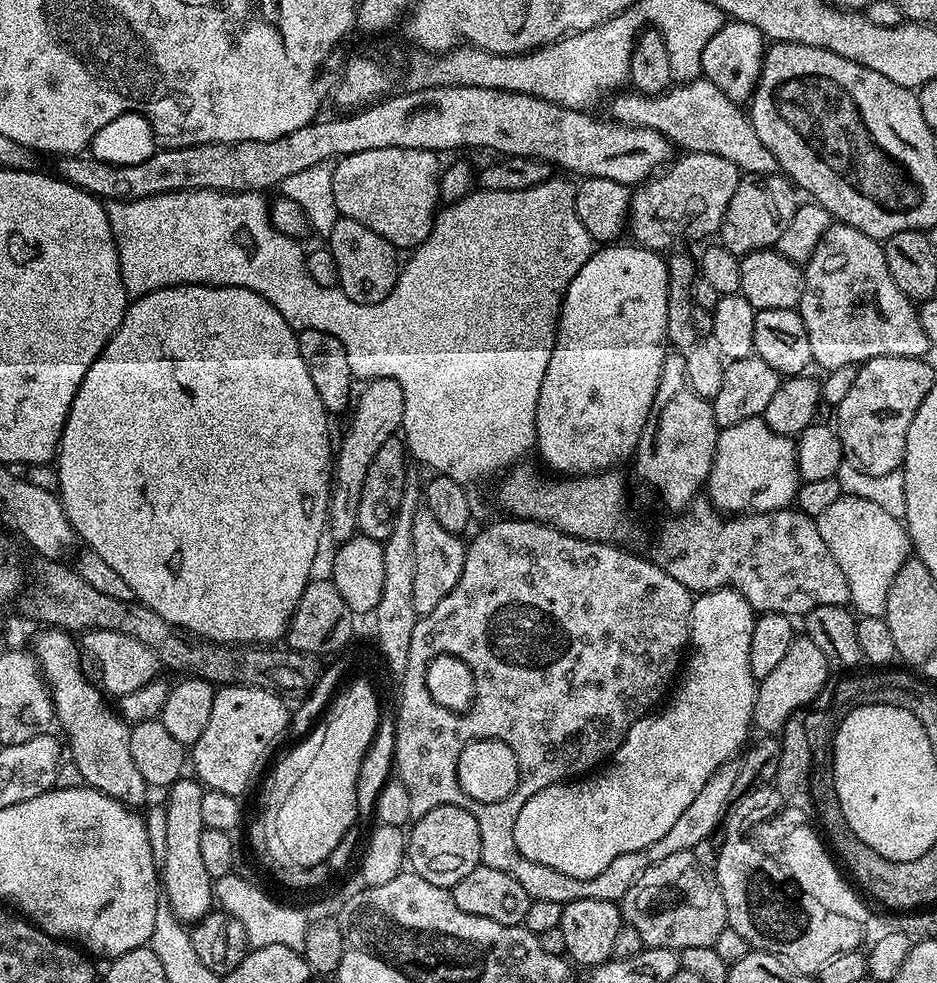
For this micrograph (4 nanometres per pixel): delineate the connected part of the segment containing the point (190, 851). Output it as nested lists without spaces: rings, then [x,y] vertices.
[[[181,778],[167,789],[168,800],[165,799],[162,804],[167,819],[166,858],[162,862],[162,896],[171,906],[176,919],[181,922],[197,922],[214,908],[214,878],[206,874],[200,847],[200,835],[205,828],[202,822],[204,791],[199,780]]]

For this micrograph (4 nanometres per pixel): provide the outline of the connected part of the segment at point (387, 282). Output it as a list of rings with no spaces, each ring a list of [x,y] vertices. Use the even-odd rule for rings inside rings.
[[[341,216],[334,222],[334,230],[326,233],[326,247],[334,254],[334,262],[338,266],[338,285],[341,292],[359,304],[377,304],[382,302],[394,290],[398,275],[397,249],[393,248],[386,238],[374,234],[370,226],[362,226],[362,222],[354,222],[354,218]]]

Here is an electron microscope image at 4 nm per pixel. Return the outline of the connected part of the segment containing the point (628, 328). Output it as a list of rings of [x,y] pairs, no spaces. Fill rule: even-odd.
[[[612,242],[600,246],[593,251],[592,257],[574,274],[574,282],[564,295],[560,307],[560,322],[556,330],[556,345],[550,354],[550,366],[546,366],[546,378],[542,378],[542,390],[538,390],[538,410],[536,411],[535,451],[540,451],[549,473],[559,474],[564,478],[578,476],[595,476],[597,472],[615,469],[623,460],[633,459],[638,442],[642,438],[642,430],[650,418],[650,410],[654,406],[654,394],[658,394],[658,378],[662,378],[662,362],[670,354],[668,335],[666,334],[666,298],[668,297],[668,266],[665,257],[658,252],[651,252],[635,243]]]

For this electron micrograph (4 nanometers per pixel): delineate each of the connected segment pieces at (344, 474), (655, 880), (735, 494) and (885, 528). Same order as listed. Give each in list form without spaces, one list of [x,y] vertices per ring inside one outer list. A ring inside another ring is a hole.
[[[394,379],[369,381],[352,406],[352,416],[344,436],[338,442],[334,454],[333,485],[329,493],[328,522],[326,530],[336,544],[341,544],[357,533],[358,505],[362,498],[362,487],[370,462],[374,460],[379,447],[390,437],[397,435],[403,427],[405,395],[401,384]]]
[[[692,851],[679,852],[678,854],[670,854],[670,858],[662,858],[662,862],[651,864],[644,873],[638,878],[638,882],[634,882],[634,886],[630,886],[630,890],[626,890],[622,901],[622,916],[625,921],[634,930],[638,930],[638,936],[642,938],[645,948],[689,948],[690,946],[713,946],[716,943],[718,934],[722,934],[722,930],[728,927],[728,915],[726,914],[726,902],[720,893],[720,887],[716,884],[715,879],[702,867],[698,866],[698,862],[694,858]]]
[[[761,417],[746,418],[746,422],[734,422],[734,426],[717,431],[714,462],[706,485],[707,499],[717,512],[777,512],[795,501],[801,483],[793,437],[779,436]]]
[[[843,494],[838,502],[833,502],[822,515],[815,517],[815,522],[822,542],[826,542],[830,554],[834,554],[834,562],[838,562],[842,574],[846,574],[851,607],[860,616],[883,616],[894,574],[898,574],[910,558],[907,527],[898,518],[886,514],[886,510],[881,510],[875,502]]]

